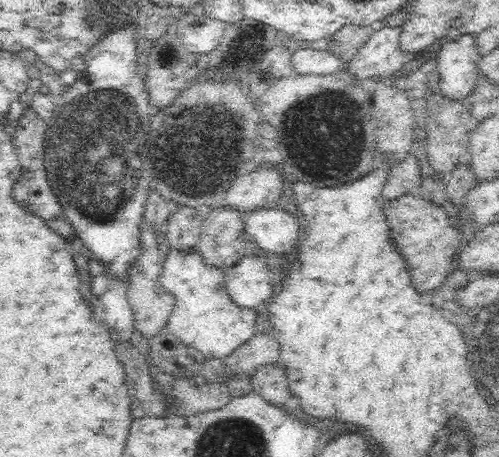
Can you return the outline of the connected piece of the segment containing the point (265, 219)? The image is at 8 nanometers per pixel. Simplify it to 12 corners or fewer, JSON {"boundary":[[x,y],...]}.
{"boundary":[[276,205],[245,216],[247,238],[285,255],[297,249],[301,216]]}

